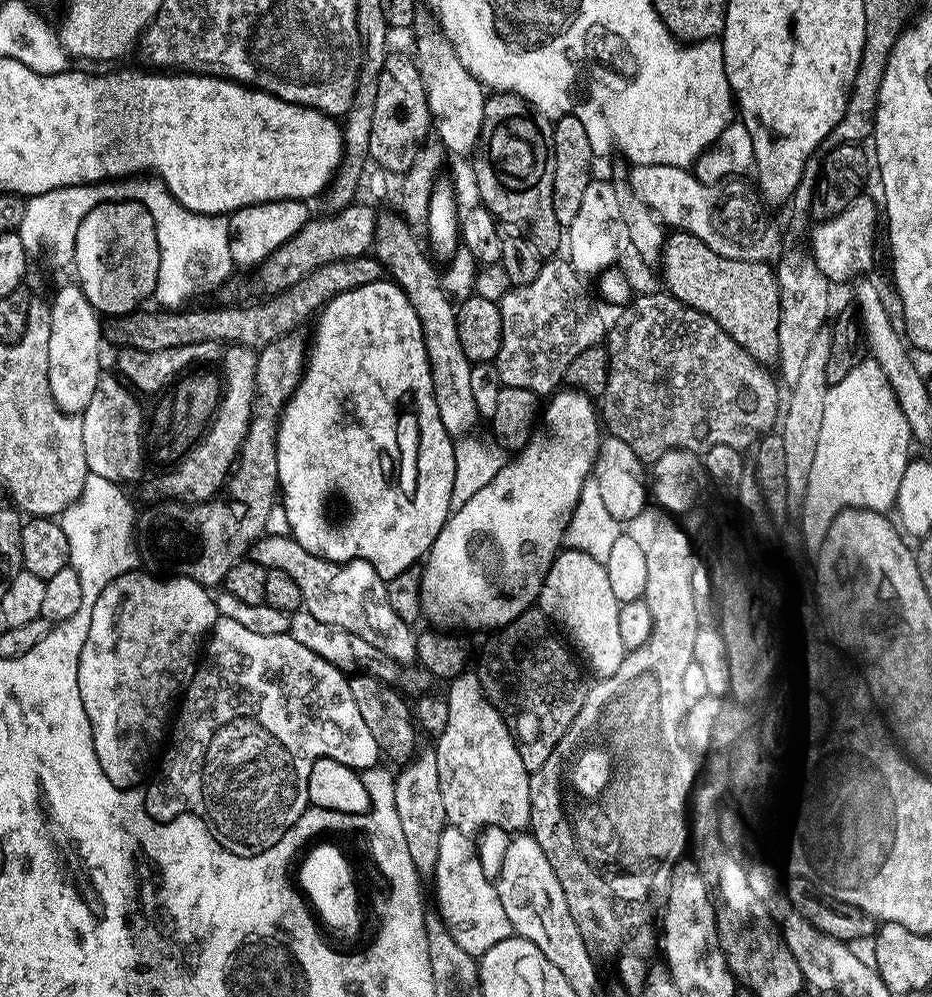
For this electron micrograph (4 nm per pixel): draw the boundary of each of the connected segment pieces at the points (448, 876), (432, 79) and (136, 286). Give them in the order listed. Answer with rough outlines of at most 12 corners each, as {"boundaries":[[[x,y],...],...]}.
{"boundaries":[[[445,825],[438,914],[464,952],[514,933],[473,837]],[[439,30],[417,38],[434,136],[454,155],[480,142],[484,85]],[[99,204],[78,226],[78,281],[101,317],[139,309],[159,274],[146,206]]]}

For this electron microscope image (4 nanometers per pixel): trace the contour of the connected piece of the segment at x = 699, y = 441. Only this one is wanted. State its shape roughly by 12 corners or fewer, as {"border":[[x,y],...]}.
{"border":[[637,295],[603,427],[645,462],[751,449],[777,377],[712,316]]}

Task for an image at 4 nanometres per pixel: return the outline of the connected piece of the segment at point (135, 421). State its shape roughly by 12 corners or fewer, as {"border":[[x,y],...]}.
{"border":[[101,375],[80,420],[89,473],[140,476],[137,397]]}

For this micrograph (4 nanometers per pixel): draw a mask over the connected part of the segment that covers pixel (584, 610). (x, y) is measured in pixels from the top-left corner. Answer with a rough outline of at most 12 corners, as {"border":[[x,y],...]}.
{"border":[[568,548],[538,607],[593,677],[622,666],[620,603],[604,565]]}

